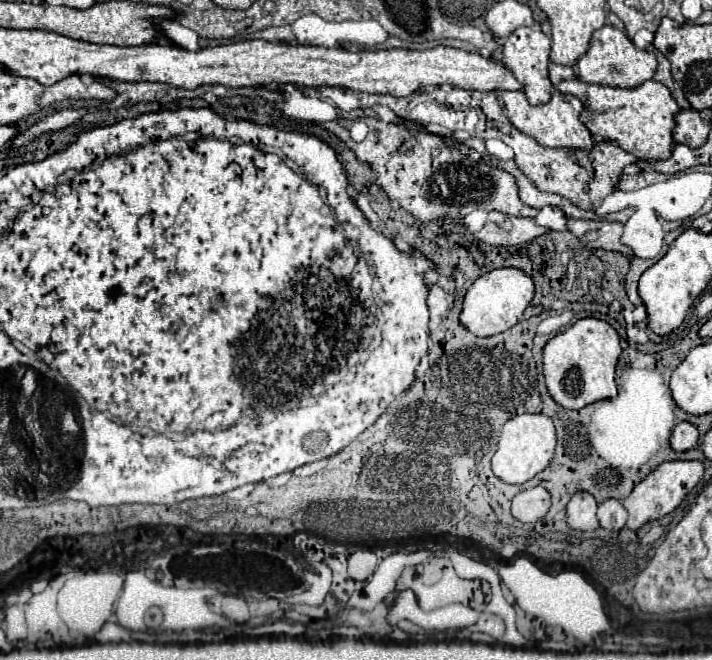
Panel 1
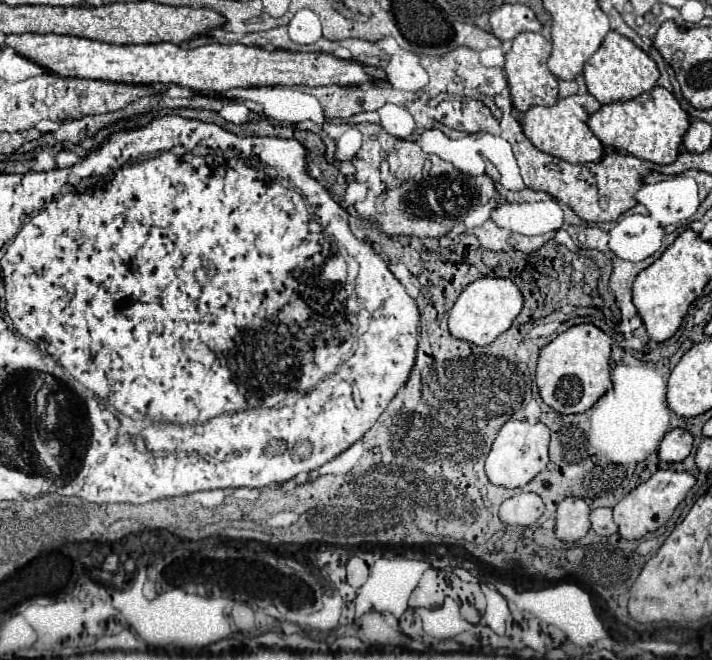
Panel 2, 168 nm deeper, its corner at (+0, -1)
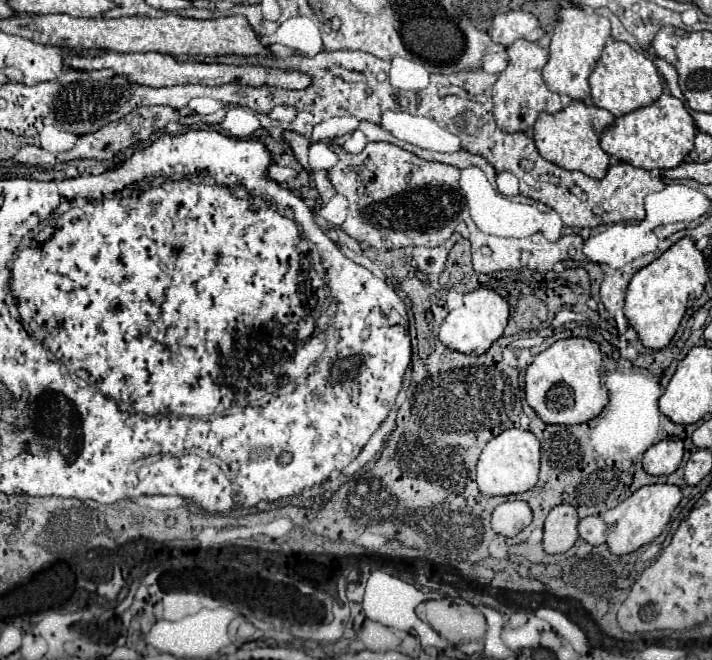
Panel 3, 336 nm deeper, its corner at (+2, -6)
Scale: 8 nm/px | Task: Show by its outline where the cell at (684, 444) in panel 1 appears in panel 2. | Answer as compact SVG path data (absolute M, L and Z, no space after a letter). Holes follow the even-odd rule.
M684 428L670 430L658 448L658 458L662 462L682 462L692 450L692 434Z

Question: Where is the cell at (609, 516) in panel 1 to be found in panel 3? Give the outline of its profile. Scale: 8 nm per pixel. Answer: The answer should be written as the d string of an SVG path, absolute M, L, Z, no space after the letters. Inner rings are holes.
M584 517L580 519L578 523L578 533L584 541L592 543L592 545L602 545L606 543L606 537L608 537L608 531L610 527L602 521L602 517Z

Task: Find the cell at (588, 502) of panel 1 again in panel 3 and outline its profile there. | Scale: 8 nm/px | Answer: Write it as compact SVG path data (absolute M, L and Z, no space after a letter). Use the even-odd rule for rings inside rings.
M558 505L544 523L546 553L566 553L578 541L578 511L572 505Z

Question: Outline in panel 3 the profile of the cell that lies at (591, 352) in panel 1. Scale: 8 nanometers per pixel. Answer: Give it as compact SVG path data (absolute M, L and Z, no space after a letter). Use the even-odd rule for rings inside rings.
M584 337L560 339L536 355L526 369L526 401L544 423L578 425L594 419L608 403L608 391L600 383L602 353L598 343Z

